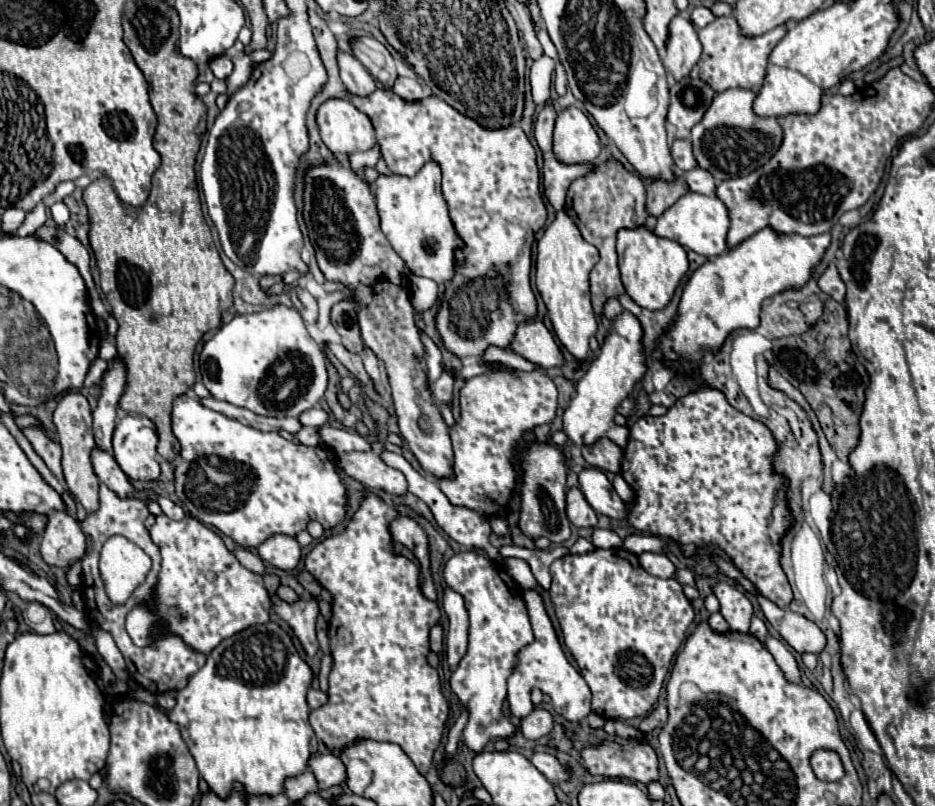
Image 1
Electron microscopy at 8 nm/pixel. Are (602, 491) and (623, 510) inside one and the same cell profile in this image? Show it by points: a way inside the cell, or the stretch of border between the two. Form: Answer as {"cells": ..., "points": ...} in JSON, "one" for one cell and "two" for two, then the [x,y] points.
{"cells":"one","points":[[610,510],[619,513]]}

